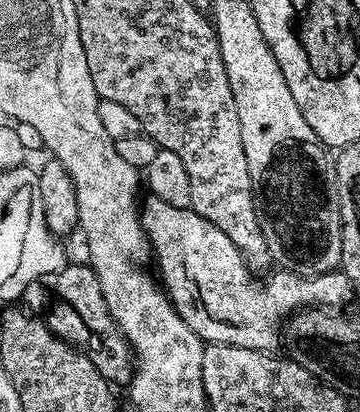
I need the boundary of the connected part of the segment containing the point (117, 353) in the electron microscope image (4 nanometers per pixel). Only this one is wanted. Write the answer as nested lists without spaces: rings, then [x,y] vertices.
[[[68,263],[55,273],[40,275],[40,279],[26,285],[20,301],[31,314],[51,313],[54,316],[52,328],[56,336],[81,349],[88,359],[92,359],[92,367],[100,371],[105,381],[115,386],[129,386],[136,364],[134,354],[120,327],[112,319],[108,303],[104,301],[104,291],[100,289],[100,279],[96,279],[89,264]]]

